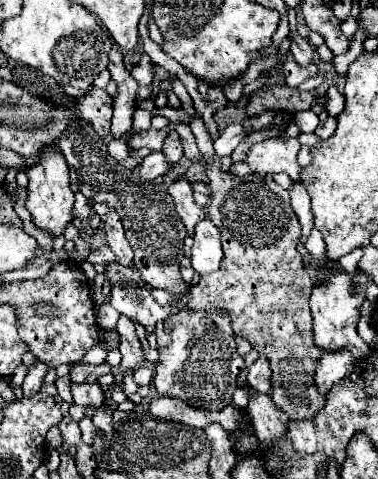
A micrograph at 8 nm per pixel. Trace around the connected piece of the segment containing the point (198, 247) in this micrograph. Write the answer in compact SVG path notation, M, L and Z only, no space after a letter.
M203 219L195 227L191 265L199 275L203 275L203 271L217 271L221 261L223 249L219 241L219 229L209 219Z

